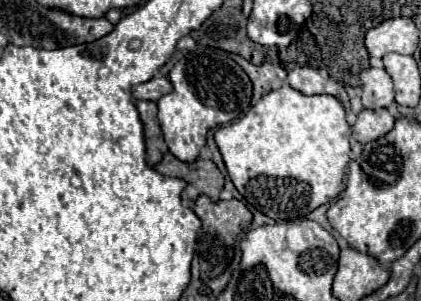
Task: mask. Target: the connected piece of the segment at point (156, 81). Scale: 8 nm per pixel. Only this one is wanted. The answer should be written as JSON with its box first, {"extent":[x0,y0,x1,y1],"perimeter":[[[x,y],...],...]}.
{"extent":[131,74,171,102],"perimeter":[[[157,74],[151,80],[131,88],[131,94],[133,94],[135,100],[153,100],[153,102],[157,102],[167,92],[171,92],[171,82],[161,74]]]}

